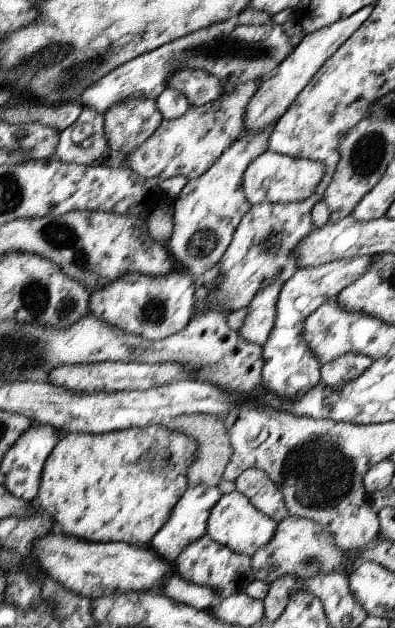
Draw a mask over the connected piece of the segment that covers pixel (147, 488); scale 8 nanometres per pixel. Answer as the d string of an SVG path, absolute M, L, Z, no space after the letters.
M165 425L132 427L105 434L68 434L59 440L45 462L35 503L53 518L56 529L65 536L85 542L125 542L148 547L189 488L185 474L195 460L195 452L195 438L181 432L169 436Z

